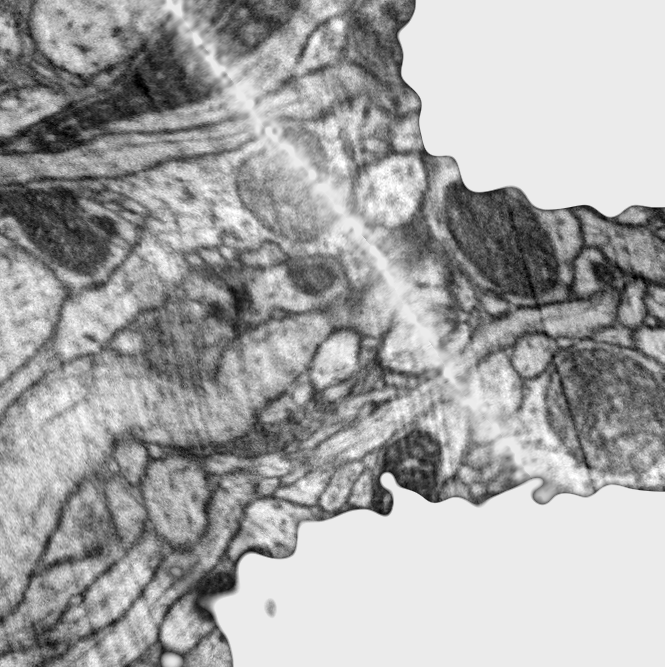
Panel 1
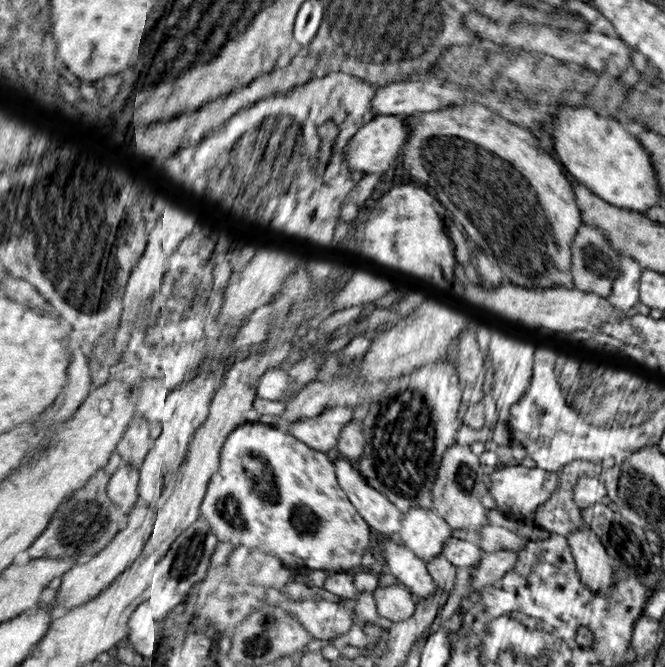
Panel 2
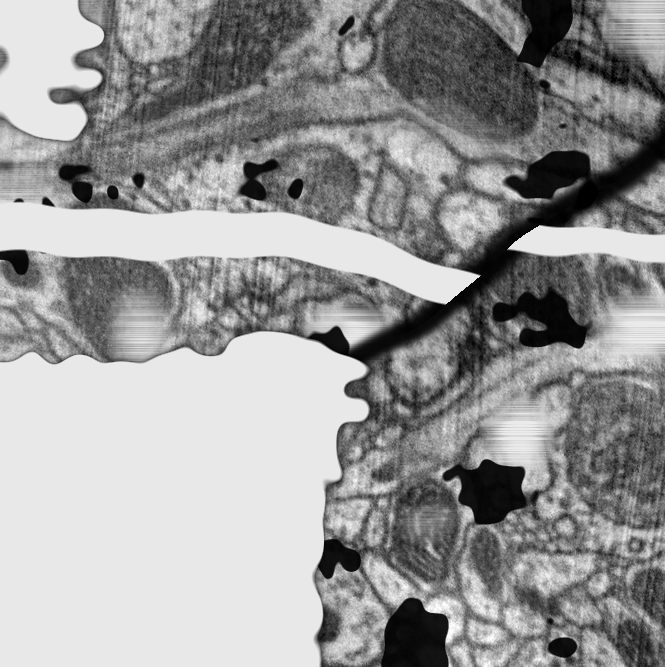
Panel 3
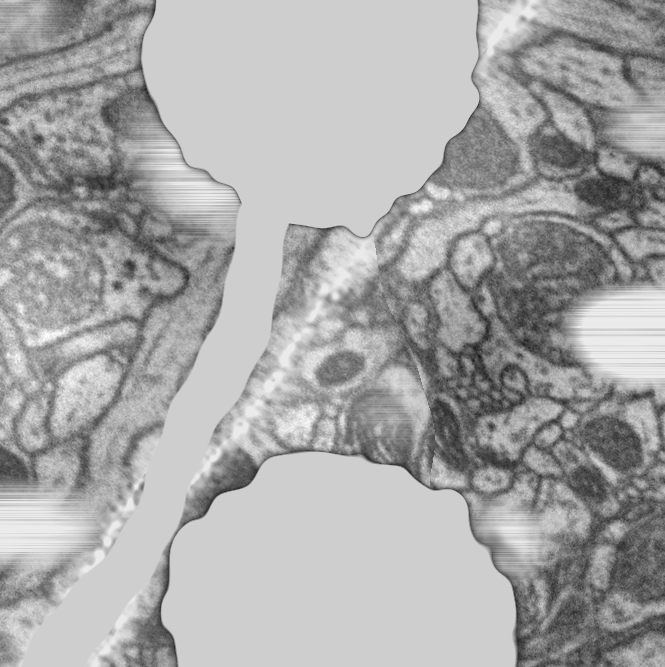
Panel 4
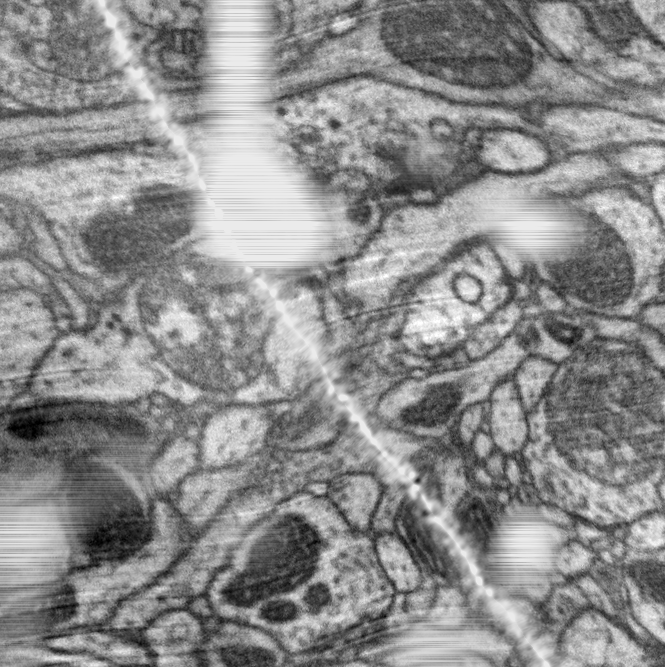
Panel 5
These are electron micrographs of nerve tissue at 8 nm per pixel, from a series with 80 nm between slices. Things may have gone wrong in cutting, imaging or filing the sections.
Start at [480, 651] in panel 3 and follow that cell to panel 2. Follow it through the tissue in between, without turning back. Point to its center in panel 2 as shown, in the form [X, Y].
[493, 565]

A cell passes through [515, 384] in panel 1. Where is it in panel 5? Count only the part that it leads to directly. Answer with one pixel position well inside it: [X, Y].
[508, 428]

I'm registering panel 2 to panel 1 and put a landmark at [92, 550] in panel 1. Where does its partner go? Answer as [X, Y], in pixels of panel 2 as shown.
[79, 543]

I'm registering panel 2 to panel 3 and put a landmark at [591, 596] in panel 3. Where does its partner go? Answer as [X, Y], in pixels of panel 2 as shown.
[577, 508]

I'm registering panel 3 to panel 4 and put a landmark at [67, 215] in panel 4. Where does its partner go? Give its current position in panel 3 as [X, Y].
[229, 329]

